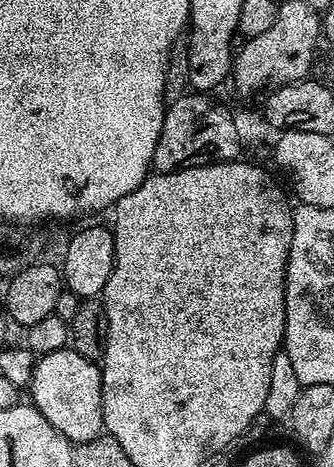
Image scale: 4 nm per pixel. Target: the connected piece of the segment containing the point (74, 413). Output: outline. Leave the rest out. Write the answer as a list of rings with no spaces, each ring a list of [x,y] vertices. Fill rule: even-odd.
[[[67,349],[41,356],[34,364],[34,372],[30,378],[28,395],[31,395],[32,405],[56,429],[69,439],[71,444],[87,443],[103,434],[102,426],[102,368],[95,360],[81,356],[80,353]]]

